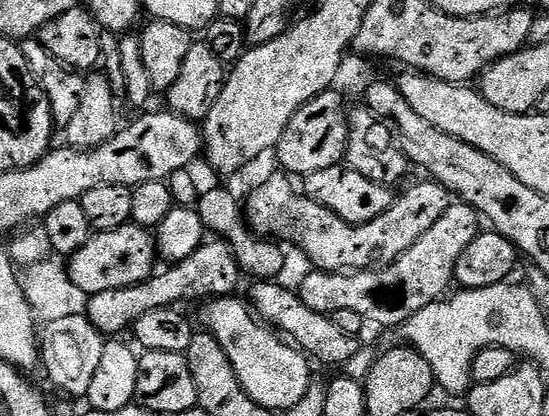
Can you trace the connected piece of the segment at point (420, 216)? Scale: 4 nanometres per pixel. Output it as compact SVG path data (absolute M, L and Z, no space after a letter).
M278 172L269 177L245 199L245 217L255 234L271 240L286 240L304 250L316 270L342 270L367 268L376 261L375 253L387 246L388 255L407 250L453 205L453 196L440 182L415 182L403 195L392 201L391 207L381 216L368 222L346 222L329 208L317 204L306 193L295 191L292 179Z

